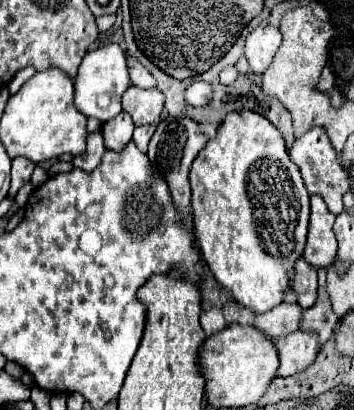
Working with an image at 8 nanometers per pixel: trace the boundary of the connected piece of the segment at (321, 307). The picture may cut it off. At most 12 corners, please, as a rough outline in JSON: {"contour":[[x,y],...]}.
{"contour":[[318,269],[318,301],[304,311],[302,327],[324,345],[338,317],[332,309],[326,269]]}

